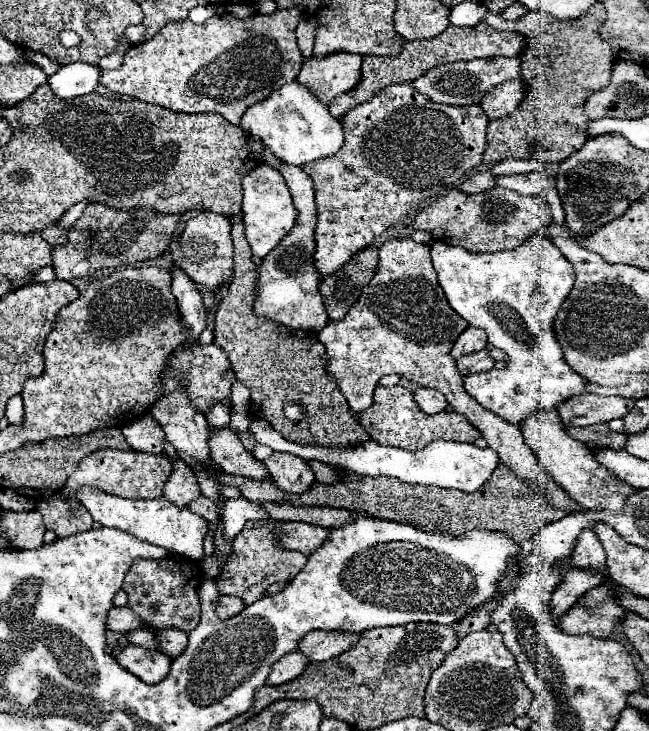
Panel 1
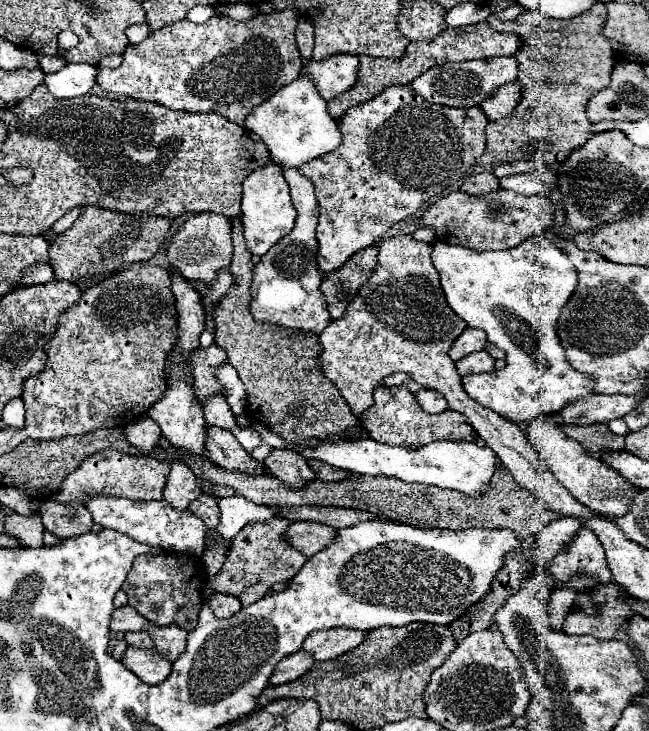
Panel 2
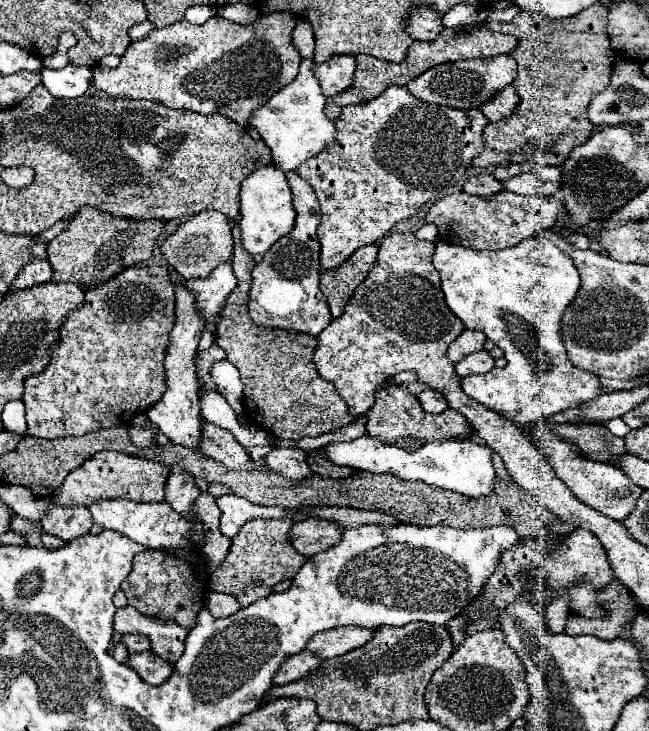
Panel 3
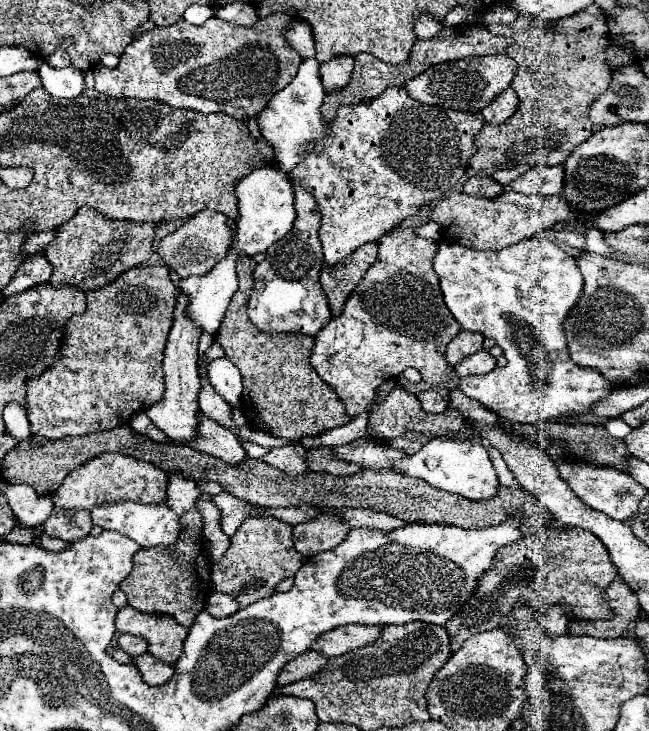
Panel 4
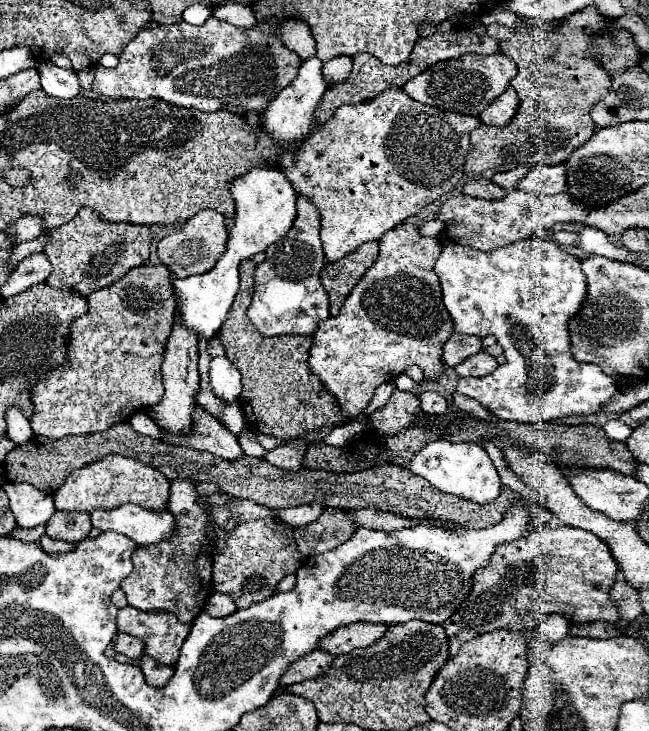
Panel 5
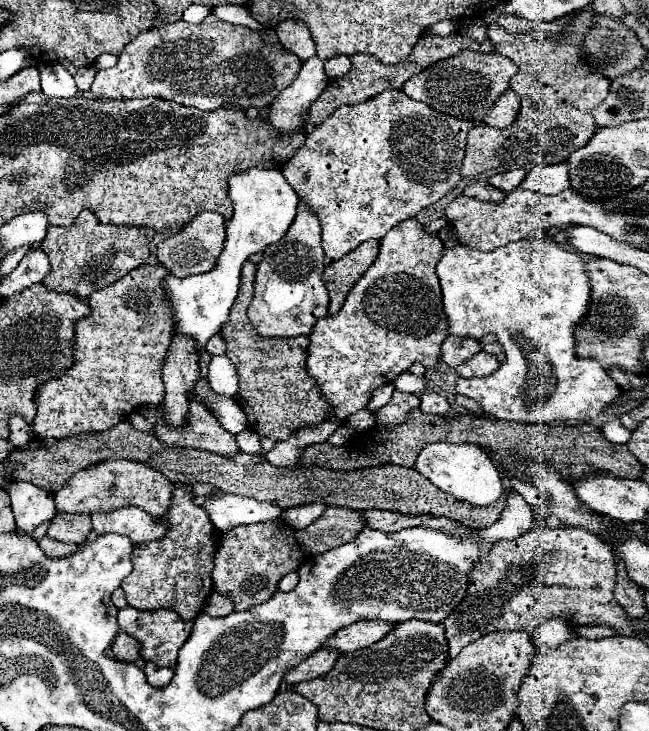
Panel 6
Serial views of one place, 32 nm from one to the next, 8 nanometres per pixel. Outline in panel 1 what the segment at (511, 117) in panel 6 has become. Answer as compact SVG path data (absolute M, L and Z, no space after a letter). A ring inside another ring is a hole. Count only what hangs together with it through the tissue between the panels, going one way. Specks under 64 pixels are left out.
M510 80L506 84L496 86L494 90L490 90L484 100L480 102L480 106L484 108L488 120L496 120L496 118L504 118L508 116L512 110L518 108L518 104L524 98L524 86L520 80Z

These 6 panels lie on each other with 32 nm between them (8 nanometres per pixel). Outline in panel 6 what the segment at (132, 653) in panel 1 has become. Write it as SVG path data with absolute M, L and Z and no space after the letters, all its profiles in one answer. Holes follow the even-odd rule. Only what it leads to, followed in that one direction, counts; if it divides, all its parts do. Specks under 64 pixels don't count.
M146 662L144 674L146 674L148 682L150 682L154 688L164 688L164 686L170 684L170 680L172 680L172 676L174 676L174 670L172 670L172 668L160 668L160 666L156 666L154 662Z

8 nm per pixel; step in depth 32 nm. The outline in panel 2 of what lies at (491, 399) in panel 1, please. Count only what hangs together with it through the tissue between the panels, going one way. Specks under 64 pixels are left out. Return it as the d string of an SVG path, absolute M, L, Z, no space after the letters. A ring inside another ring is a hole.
M536 234L524 240L522 244L518 244L516 248L498 250L498 252L476 252L464 246L450 246L446 242L436 240L432 252L432 264L440 274L440 284L446 294L448 306L470 328L484 330L488 334L488 342L492 342L494 346L506 352L504 368L462 377L462 386L470 398L498 412L502 418L514 424L528 424L530 420L542 414L556 414L564 406L594 394L596 380L592 380L592 376L584 372L576 372L568 364L560 338L556 336L556 324L560 312L564 304L572 298L572 292L576 290L578 284L578 276L568 256L564 256L564 252L558 246L554 246L552 240L548 240L544 234Z

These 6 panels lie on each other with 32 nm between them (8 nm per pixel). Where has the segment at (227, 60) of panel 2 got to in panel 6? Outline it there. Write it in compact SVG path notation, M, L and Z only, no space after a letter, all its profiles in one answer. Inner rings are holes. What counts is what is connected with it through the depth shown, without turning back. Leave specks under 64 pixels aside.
M208 14L204 22L190 24L184 20L166 24L164 28L152 28L140 32L130 44L124 46L122 54L118 56L118 64L108 70L98 70L92 82L92 94L96 98L164 98L172 100L182 106L194 106L200 110L218 110L222 106L246 110L248 106L266 108L270 106L276 96L292 84L300 70L302 62L296 54L282 50L272 44L264 44L256 30L246 26L236 26L230 22L220 20L214 14Z

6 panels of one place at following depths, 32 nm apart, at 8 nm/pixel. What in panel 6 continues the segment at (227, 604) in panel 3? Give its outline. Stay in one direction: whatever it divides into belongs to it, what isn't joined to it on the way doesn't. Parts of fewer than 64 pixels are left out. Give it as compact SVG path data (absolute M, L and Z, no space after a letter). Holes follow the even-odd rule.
M214 592L214 594L208 598L208 606L204 606L202 612L208 614L208 616L212 616L212 618L228 616L228 614L232 612L232 602L230 602L226 596Z

